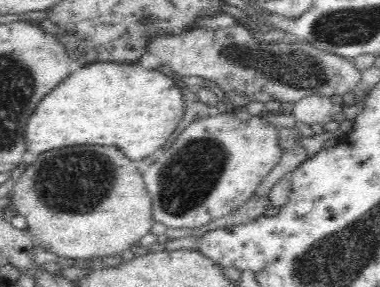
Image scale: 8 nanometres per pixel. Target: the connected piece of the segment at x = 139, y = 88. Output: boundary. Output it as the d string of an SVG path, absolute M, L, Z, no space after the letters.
M92 62L70 73L58 84L58 88L50 90L38 102L32 116L28 118L24 141L26 141L26 148L35 155L62 146L98 144L98 146L118 146L131 161L140 159L149 161L148 154L164 146L181 120L187 117L184 102L181 87L176 86L173 78L168 74L156 69L146 69L138 65L138 62L132 64Z

